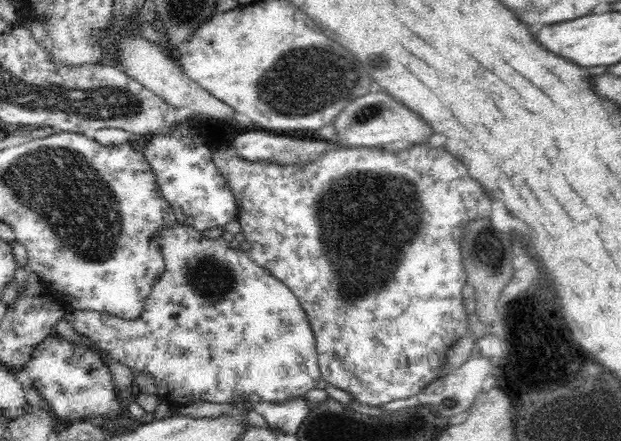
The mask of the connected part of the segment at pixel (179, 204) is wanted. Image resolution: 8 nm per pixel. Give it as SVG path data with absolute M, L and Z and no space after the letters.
M176 124L158 134L142 137L140 141L156 178L156 190L174 209L177 223L203 232L211 227L225 227L229 221L237 219L236 198L212 161L213 151L194 128Z

